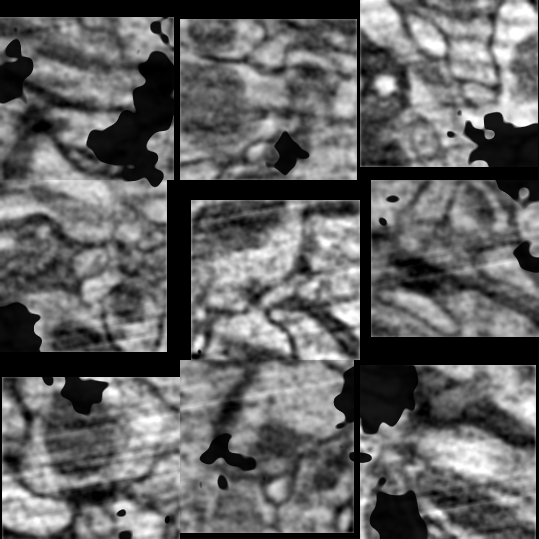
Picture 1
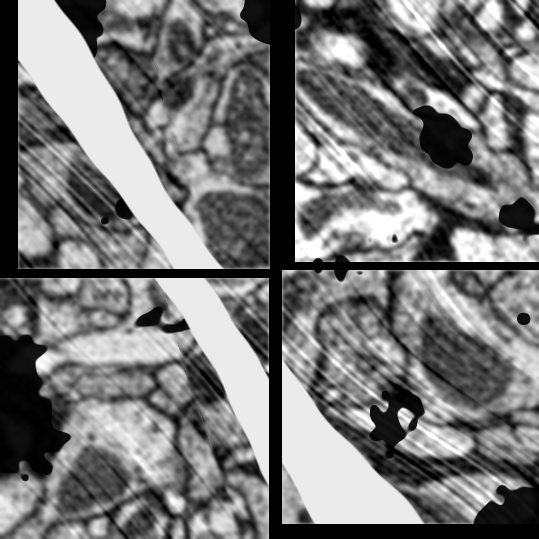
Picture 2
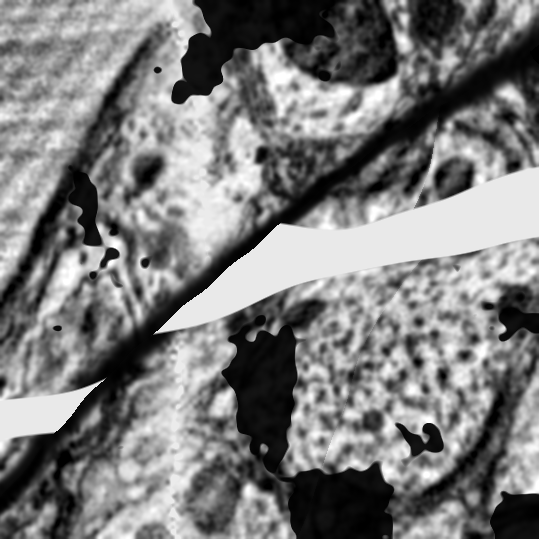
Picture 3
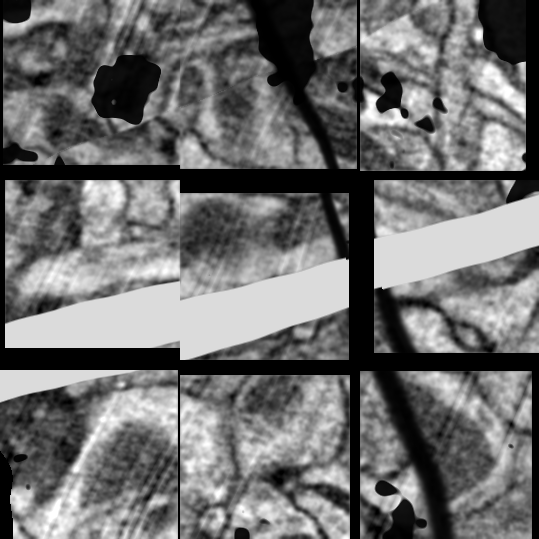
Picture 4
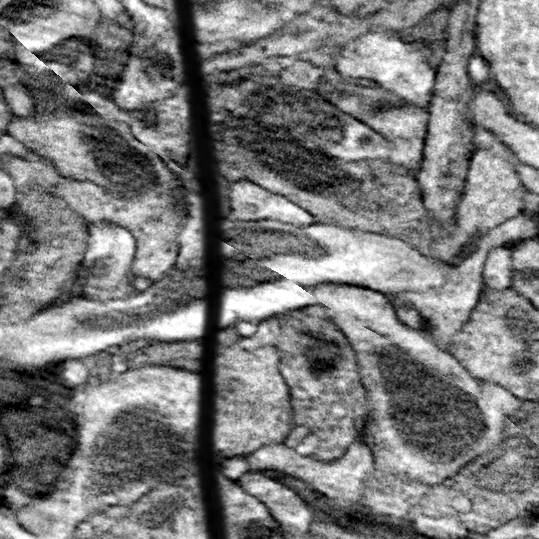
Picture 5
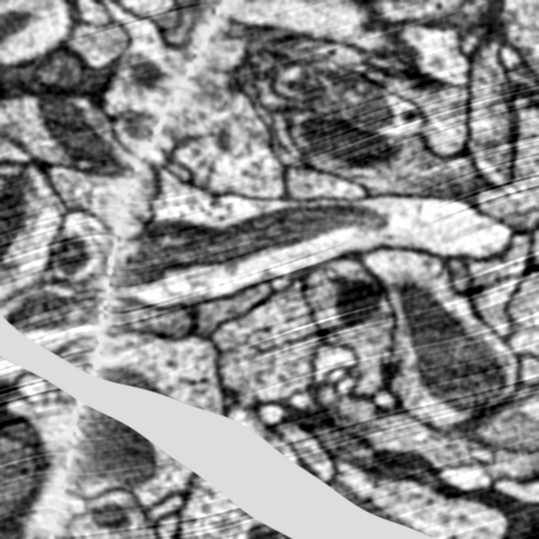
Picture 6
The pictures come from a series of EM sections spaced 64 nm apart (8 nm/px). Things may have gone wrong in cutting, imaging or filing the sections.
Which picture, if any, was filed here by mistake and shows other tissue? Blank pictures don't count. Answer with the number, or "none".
3

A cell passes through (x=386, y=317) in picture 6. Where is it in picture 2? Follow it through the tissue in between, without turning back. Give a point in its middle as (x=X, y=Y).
(x=364, y=357)

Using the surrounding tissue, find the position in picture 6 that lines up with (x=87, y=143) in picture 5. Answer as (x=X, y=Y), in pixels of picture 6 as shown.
(x=55, y=128)

